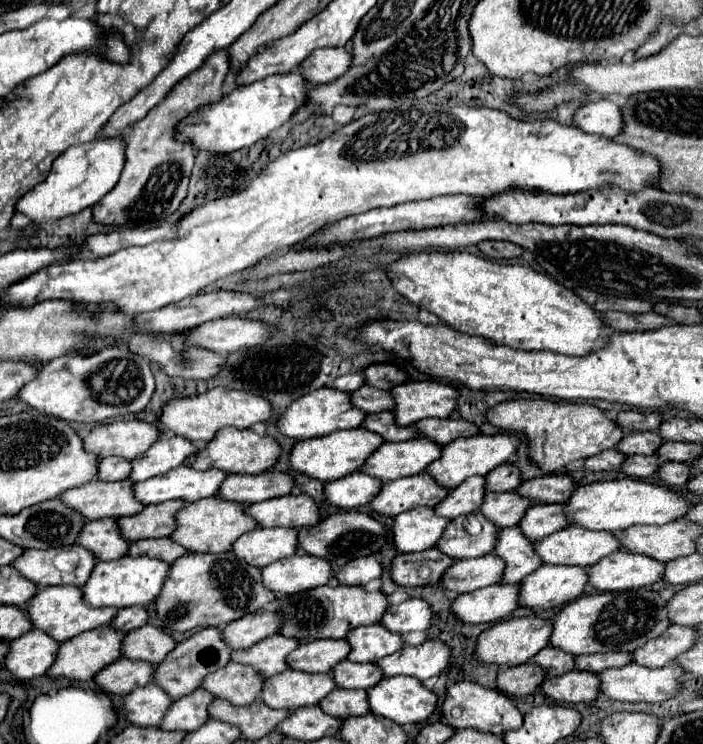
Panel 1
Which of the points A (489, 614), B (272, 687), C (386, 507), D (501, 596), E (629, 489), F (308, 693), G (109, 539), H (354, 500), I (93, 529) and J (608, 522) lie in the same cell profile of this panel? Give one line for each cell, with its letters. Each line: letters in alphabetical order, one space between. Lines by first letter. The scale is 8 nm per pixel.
A D
B F
C
E J
G I
H

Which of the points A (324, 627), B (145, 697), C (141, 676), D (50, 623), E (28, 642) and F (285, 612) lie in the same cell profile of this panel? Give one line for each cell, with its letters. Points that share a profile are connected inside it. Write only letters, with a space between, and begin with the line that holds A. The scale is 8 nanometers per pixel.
A F
B
C
D
E

